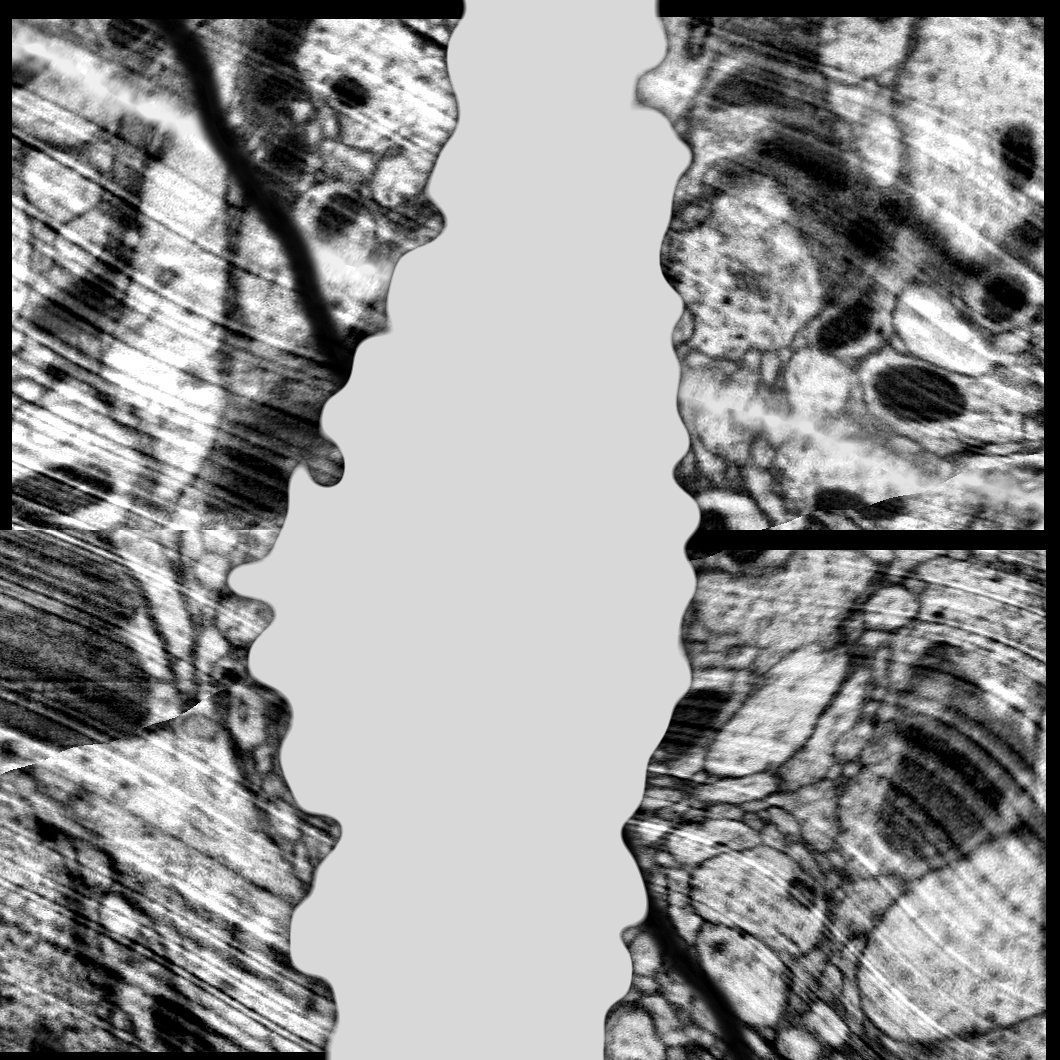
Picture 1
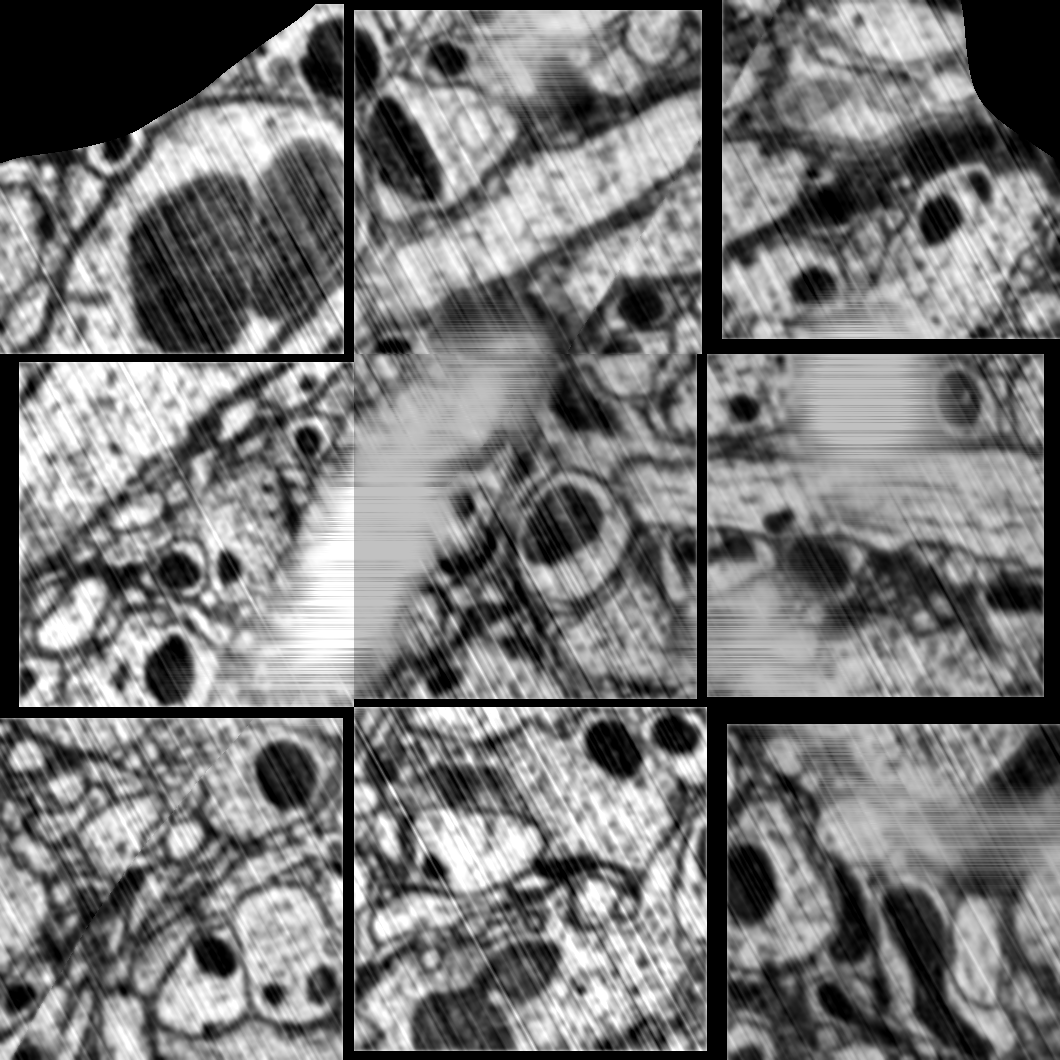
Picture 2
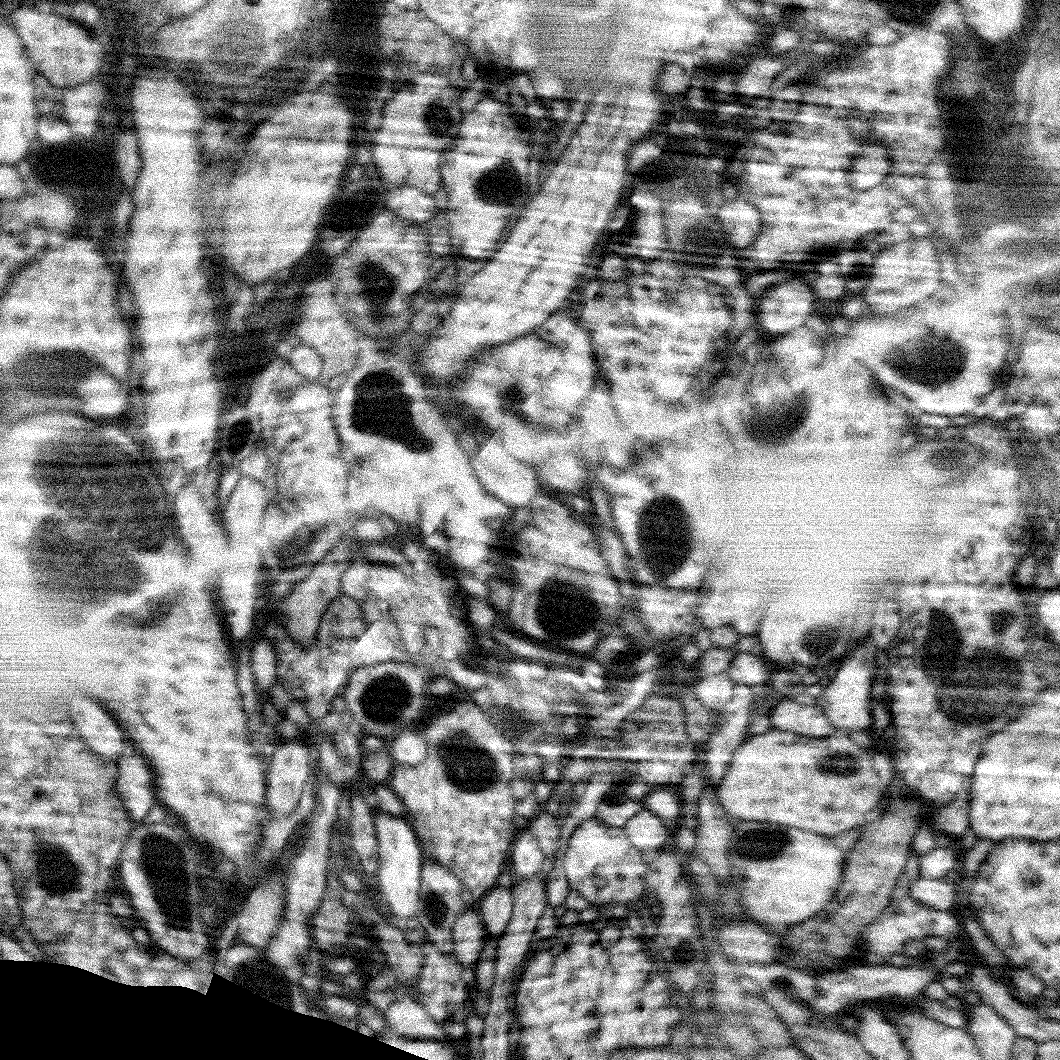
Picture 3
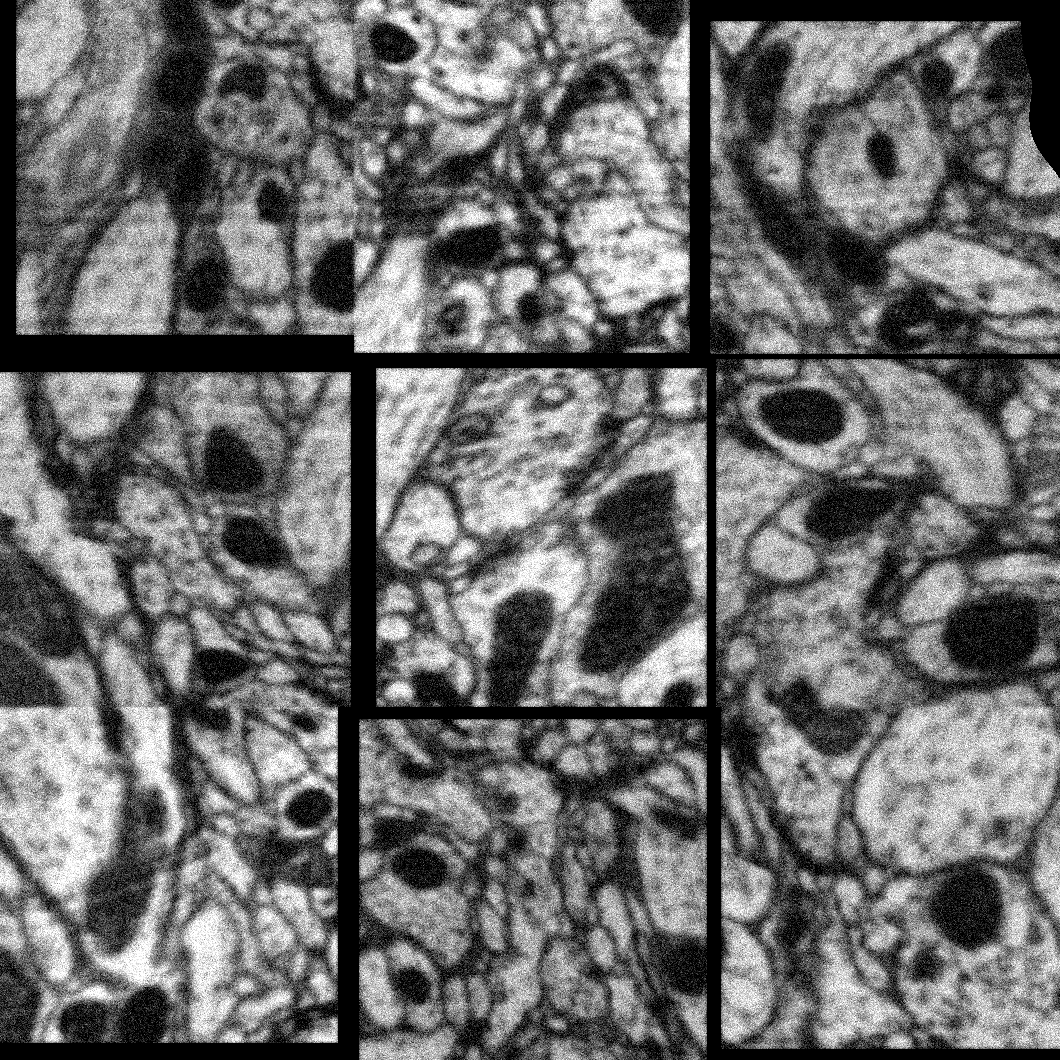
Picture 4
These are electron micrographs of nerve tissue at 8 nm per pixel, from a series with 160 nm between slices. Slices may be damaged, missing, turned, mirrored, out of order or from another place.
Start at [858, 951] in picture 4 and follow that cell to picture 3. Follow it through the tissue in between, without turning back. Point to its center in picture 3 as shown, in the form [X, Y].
[937, 895]

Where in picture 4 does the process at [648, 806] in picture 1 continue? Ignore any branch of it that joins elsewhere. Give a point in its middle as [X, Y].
[575, 763]

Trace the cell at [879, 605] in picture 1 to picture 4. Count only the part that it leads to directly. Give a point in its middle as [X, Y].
[777, 556]

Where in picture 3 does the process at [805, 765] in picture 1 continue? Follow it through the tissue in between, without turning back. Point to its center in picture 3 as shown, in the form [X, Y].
[847, 699]

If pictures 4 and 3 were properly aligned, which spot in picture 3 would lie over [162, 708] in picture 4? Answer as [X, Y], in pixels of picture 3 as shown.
[250, 617]

